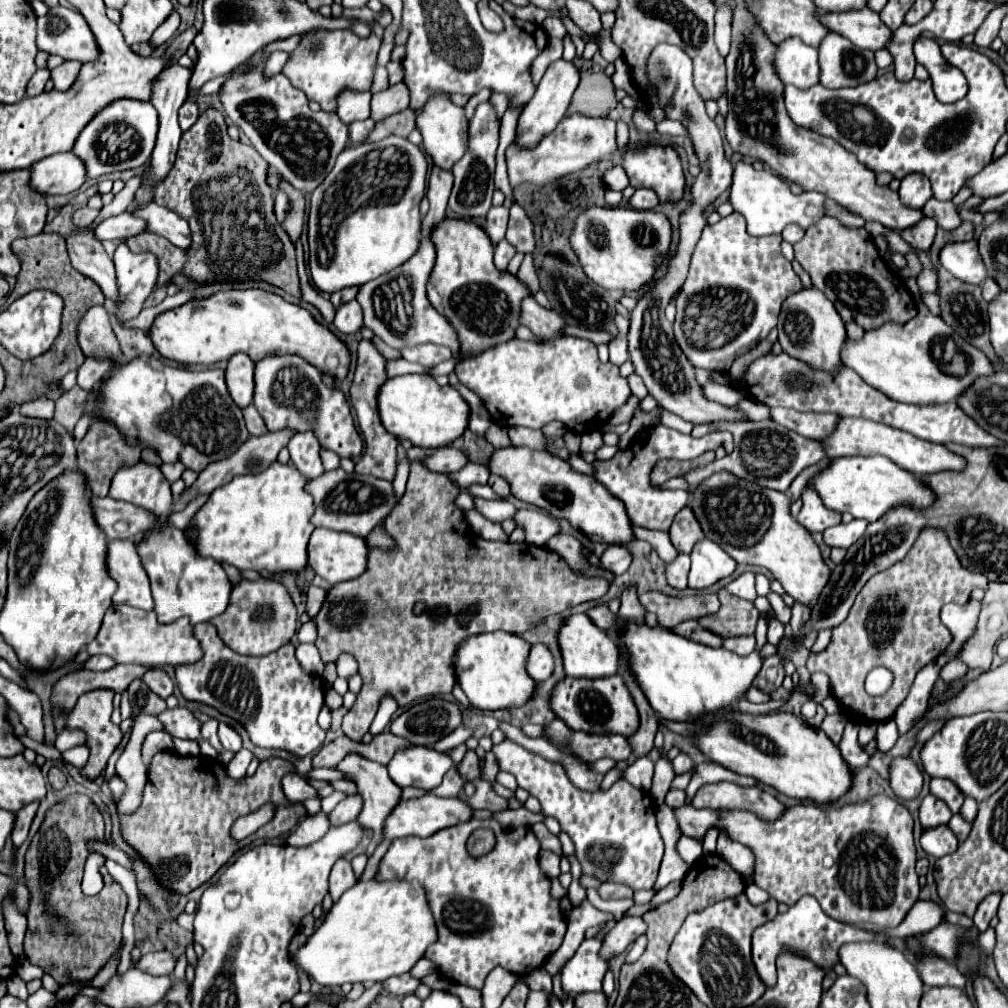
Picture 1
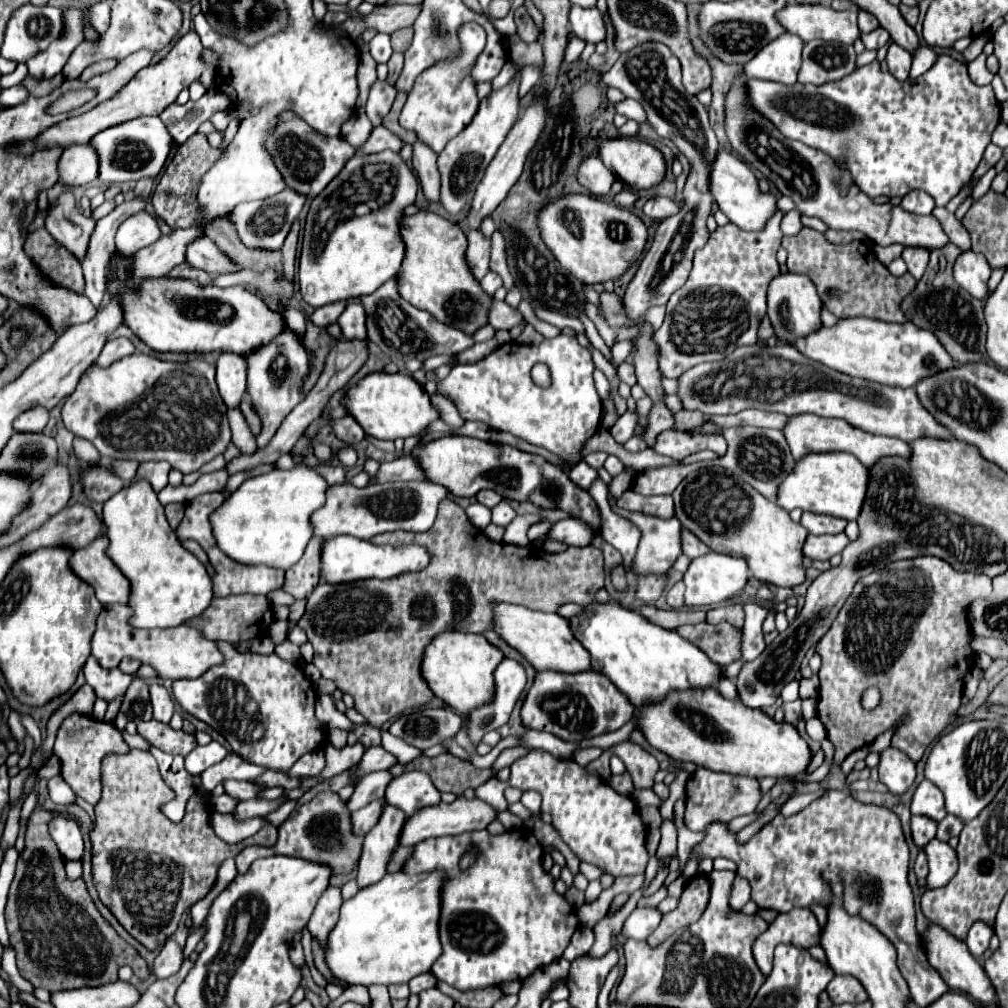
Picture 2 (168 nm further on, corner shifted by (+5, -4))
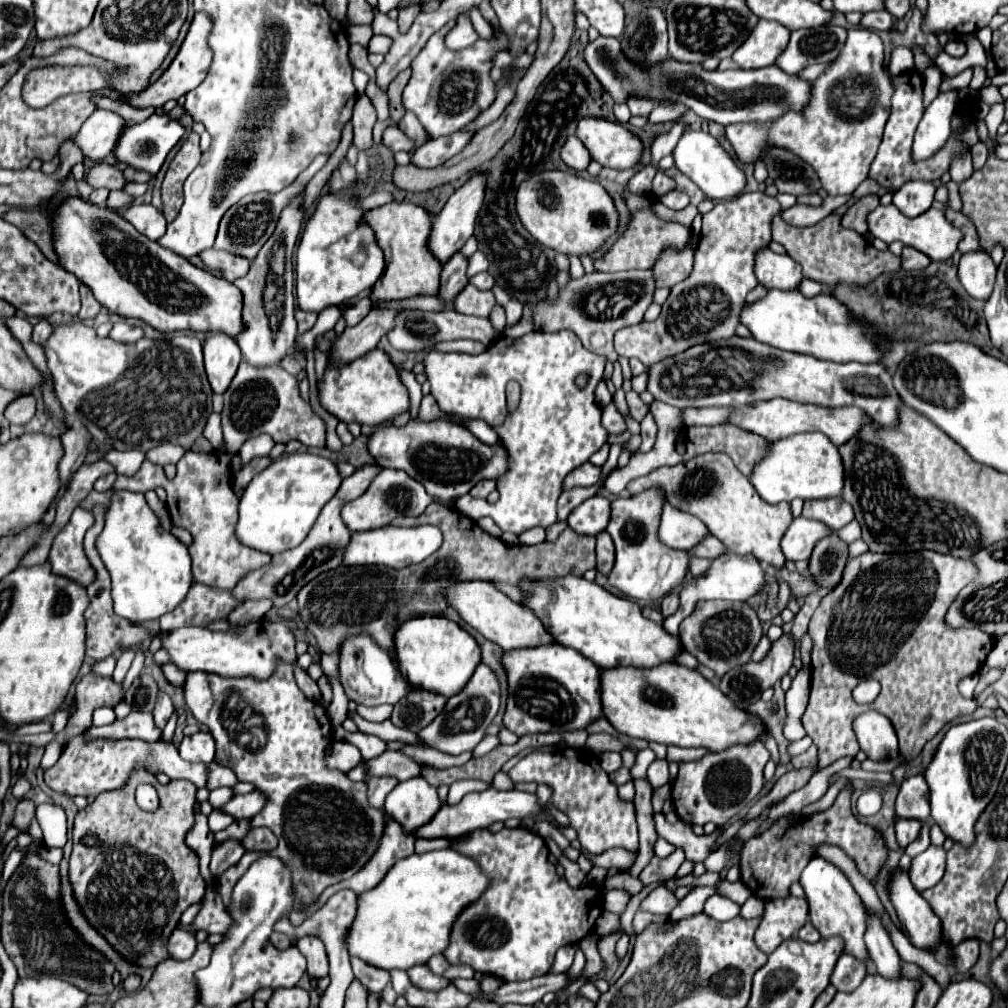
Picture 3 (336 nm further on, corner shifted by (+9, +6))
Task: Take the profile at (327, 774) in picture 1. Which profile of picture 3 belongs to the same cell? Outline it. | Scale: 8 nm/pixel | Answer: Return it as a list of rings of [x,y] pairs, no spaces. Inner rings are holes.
[[[219,787],[210,792],[208,801],[215,809],[215,808],[221,808],[233,797],[234,797],[234,792],[232,788]]]

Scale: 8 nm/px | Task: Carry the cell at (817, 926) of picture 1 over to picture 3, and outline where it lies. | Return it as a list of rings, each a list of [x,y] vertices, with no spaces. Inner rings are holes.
[[[785,897],[765,903],[763,919],[755,931],[755,945],[763,953],[771,953],[785,937],[797,935],[809,919],[809,905],[799,897]]]

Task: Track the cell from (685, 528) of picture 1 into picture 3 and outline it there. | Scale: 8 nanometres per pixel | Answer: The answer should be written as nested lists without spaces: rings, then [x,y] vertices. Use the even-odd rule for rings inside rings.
[[[707,535],[707,537],[703,537],[701,543],[697,543],[697,545],[691,549],[691,553],[697,555],[697,557],[711,559],[711,557],[717,557],[719,553],[725,553],[725,549],[723,549],[723,543],[721,543],[717,537]]]

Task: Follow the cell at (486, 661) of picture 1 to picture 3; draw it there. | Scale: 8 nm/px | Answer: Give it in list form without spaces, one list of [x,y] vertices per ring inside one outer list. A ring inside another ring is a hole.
[[[439,615],[415,617],[403,623],[395,633],[395,651],[401,673],[411,687],[433,691],[445,697],[463,691],[473,677],[475,667],[481,663],[479,643],[459,623]]]

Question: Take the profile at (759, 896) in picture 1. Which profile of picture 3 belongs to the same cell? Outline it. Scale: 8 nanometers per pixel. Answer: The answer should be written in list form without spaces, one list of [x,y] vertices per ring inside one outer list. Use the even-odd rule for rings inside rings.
[[[711,895],[707,901],[705,901],[705,913],[717,921],[729,921],[731,917],[739,915],[739,909],[741,905],[737,905],[735,901],[723,897],[723,895]]]

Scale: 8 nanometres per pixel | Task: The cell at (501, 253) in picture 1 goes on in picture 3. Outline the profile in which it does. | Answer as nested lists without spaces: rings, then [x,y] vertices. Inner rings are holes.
[[[483,271],[483,273],[477,273],[477,275],[473,275],[471,279],[469,279],[469,283],[471,285],[475,285],[477,289],[491,289],[493,285],[495,285],[495,279],[487,273],[487,271]]]

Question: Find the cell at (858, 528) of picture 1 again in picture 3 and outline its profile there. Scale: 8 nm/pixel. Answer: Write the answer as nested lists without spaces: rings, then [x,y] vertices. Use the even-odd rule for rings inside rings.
[[[797,517],[789,525],[787,533],[783,535],[781,549],[783,549],[785,557],[787,557],[787,561],[809,559],[815,545],[823,537],[829,537],[831,533],[833,533],[833,529],[829,529],[821,521],[811,521],[811,519],[805,519],[805,517]]]

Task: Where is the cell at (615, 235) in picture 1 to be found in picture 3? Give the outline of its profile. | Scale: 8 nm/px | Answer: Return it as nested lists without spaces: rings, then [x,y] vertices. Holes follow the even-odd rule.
[[[543,171],[521,183],[517,189],[517,213],[525,229],[543,245],[563,255],[593,255],[617,233],[619,211],[613,197],[597,183],[565,171]]]

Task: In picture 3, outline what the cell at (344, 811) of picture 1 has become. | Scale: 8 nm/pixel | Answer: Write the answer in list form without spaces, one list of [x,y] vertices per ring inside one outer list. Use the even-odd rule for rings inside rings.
[[[385,751],[379,757],[367,759],[367,779],[371,777],[395,777],[397,781],[407,781],[419,775],[419,763],[399,751]]]

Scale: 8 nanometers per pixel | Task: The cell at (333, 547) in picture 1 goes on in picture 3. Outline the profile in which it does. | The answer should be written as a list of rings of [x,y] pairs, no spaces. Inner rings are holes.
[[[423,525],[423,527],[379,527],[373,531],[359,531],[353,533],[347,547],[343,549],[343,565],[385,565],[393,569],[411,567],[415,563],[421,563],[429,555],[433,555],[441,545],[441,533],[435,525]]]

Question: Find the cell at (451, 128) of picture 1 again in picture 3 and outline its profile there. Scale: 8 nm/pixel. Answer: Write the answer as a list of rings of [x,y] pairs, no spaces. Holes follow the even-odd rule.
[[[455,21],[443,25],[437,33],[429,37],[421,53],[413,59],[413,75],[403,91],[403,107],[417,115],[421,125],[427,129],[429,137],[443,137],[463,129],[479,113],[483,113],[495,99],[495,83],[489,77],[491,59],[495,51],[507,49],[507,35],[503,31],[495,33],[491,41],[475,41],[463,51],[451,51],[445,47],[445,35],[455,25]],[[457,111],[457,113],[447,113]]]

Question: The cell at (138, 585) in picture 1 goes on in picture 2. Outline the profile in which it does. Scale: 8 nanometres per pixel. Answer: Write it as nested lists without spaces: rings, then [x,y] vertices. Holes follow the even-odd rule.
[[[99,535],[83,549],[75,549],[69,559],[71,571],[95,589],[95,597],[103,603],[123,603],[129,599],[129,583],[119,573],[115,563],[105,555],[109,545],[107,535]]]

